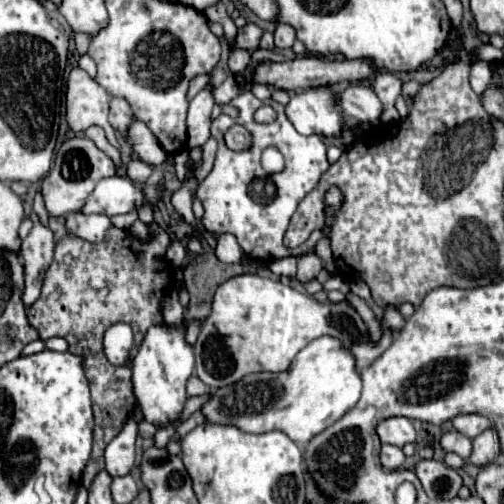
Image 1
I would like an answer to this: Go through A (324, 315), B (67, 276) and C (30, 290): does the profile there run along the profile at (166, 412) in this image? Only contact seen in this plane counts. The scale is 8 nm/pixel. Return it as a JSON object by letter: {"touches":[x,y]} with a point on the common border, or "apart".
{"A":{"touches":[194,359]},"B":{"touches":[144,336]},"C":"apart"}

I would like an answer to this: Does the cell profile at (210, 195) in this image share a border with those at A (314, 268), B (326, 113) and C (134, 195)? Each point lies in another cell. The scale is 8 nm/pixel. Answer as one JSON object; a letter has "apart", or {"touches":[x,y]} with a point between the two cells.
{"A":{"touches":[306,254]},"B":{"touches":[297,130]},"C":"apart"}

